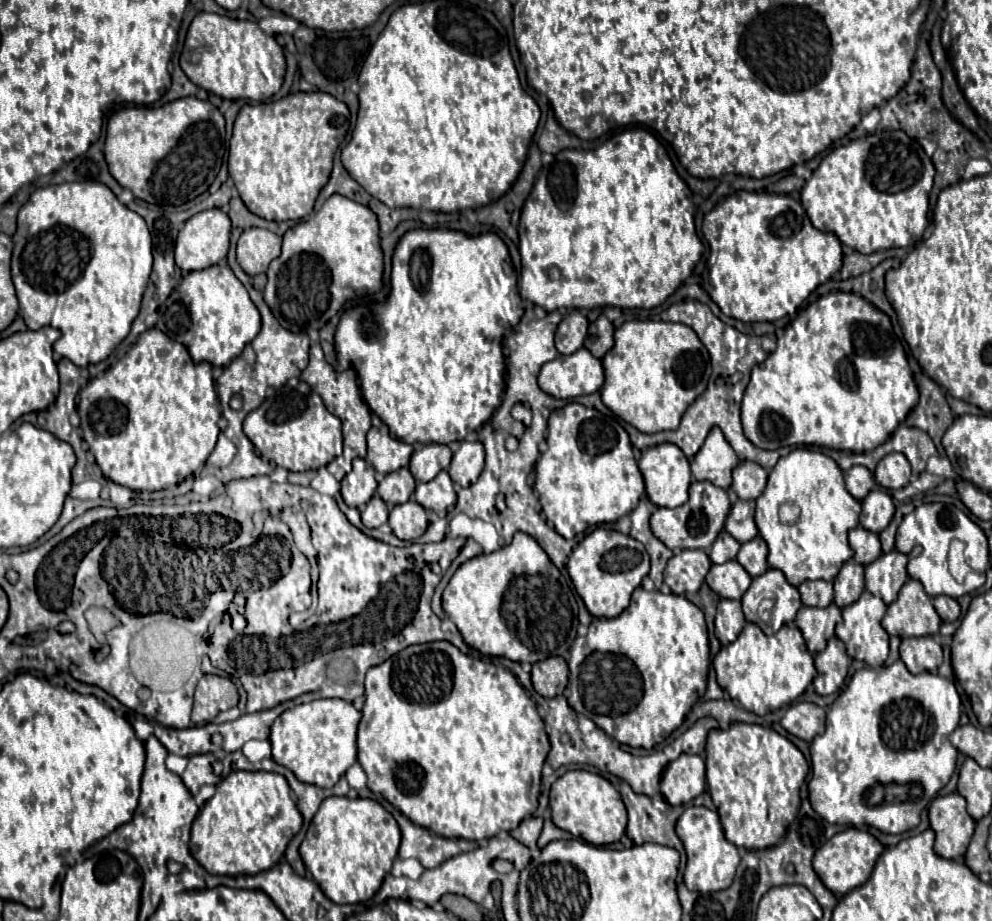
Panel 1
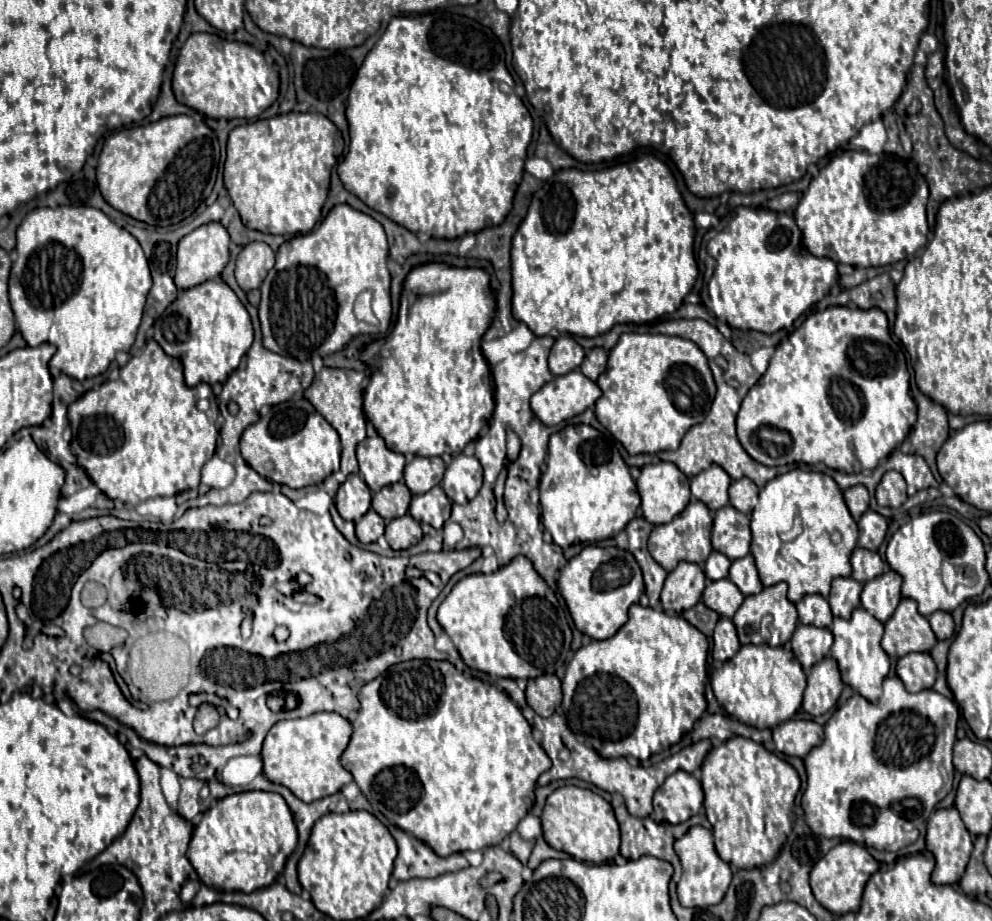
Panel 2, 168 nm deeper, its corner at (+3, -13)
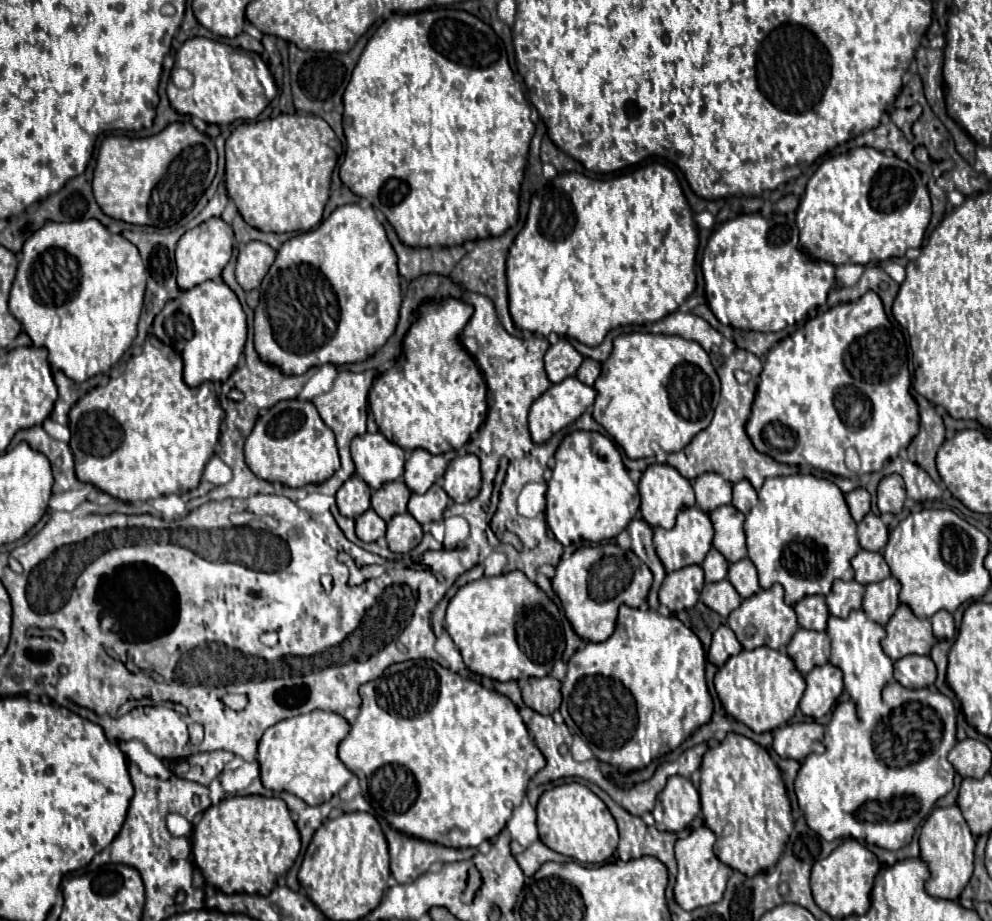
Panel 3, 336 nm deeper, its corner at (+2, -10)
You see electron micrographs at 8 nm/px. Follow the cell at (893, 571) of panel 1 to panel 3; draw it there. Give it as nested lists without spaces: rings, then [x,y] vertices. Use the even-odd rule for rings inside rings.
[[[886,577],[884,581],[870,583],[866,585],[862,609],[872,621],[886,625],[900,605],[898,593],[900,593],[900,581],[896,577]]]

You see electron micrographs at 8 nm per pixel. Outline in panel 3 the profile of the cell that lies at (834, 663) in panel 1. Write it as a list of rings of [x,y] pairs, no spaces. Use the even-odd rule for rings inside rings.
[[[826,663],[814,667],[806,675],[806,691],[800,699],[800,711],[814,719],[824,717],[834,707],[842,689],[842,671],[836,665]]]

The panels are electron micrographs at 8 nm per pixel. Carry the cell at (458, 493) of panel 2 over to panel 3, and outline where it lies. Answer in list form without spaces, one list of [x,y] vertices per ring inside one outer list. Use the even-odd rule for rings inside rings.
[[[468,453],[464,457],[452,459],[444,473],[442,487],[456,503],[466,503],[474,499],[482,487],[478,457]]]

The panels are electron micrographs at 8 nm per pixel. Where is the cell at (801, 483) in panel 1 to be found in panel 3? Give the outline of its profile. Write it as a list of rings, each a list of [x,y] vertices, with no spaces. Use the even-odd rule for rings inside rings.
[[[810,473],[774,477],[764,481],[762,489],[758,491],[758,501],[760,503],[752,507],[750,515],[746,517],[744,531],[748,543],[748,557],[758,569],[758,579],[762,589],[770,589],[774,583],[780,583],[786,591],[784,595],[786,603],[794,605],[806,595],[828,595],[834,579],[844,579],[844,581],[854,579],[854,569],[850,565],[850,559],[860,551],[856,537],[856,523],[848,511],[844,493],[838,489],[836,483]]]

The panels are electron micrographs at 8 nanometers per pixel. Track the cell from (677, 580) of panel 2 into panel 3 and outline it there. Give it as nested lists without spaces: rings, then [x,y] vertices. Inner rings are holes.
[[[688,565],[684,569],[672,571],[662,581],[660,603],[666,605],[672,613],[682,609],[690,609],[700,599],[700,591],[704,587],[704,571],[700,565]]]

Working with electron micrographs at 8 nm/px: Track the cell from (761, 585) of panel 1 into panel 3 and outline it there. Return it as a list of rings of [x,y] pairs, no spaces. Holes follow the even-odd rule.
[[[772,585],[770,589],[758,591],[754,597],[748,597],[740,603],[734,613],[728,617],[730,629],[736,633],[738,641],[742,643],[744,649],[756,649],[762,645],[768,645],[772,649],[784,649],[790,641],[790,637],[798,631],[798,621],[796,613],[790,605],[784,603],[784,589],[782,585]]]

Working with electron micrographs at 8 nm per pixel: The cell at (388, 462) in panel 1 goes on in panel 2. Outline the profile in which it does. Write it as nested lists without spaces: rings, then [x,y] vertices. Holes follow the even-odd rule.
[[[381,436],[365,438],[361,444],[357,444],[357,460],[361,476],[371,492],[381,490],[383,486],[391,486],[403,478],[403,454],[391,452]]]

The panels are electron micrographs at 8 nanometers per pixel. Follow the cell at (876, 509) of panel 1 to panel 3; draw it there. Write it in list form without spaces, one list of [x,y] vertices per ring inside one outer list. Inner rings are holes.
[[[868,513],[858,523],[858,541],[860,541],[860,547],[866,551],[882,551],[882,547],[888,541],[886,523],[878,515]]]

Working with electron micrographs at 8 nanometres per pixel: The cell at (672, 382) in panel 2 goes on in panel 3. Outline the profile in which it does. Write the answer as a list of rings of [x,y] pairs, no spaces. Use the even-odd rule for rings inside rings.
[[[622,333],[622,335],[618,335],[618,337],[614,339],[614,349],[612,349],[610,357],[602,363],[602,373],[600,373],[598,381],[594,383],[594,389],[598,391],[598,395],[596,395],[596,403],[594,403],[592,417],[608,431],[608,435],[616,441],[618,447],[624,449],[624,453],[626,453],[630,459],[640,459],[640,457],[650,457],[650,455],[654,455],[652,443],[656,443],[656,445],[658,445],[662,451],[666,451],[666,453],[674,453],[674,451],[684,449],[684,447],[692,441],[692,437],[694,437],[698,431],[706,429],[706,427],[710,425],[710,421],[712,421],[714,407],[718,405],[718,397],[720,397],[720,379],[718,379],[718,375],[716,375],[716,371],[714,371],[714,367],[712,367],[712,363],[710,363],[708,353],[706,353],[696,341],[688,341],[688,339],[682,339],[682,337],[678,337],[678,335]]]

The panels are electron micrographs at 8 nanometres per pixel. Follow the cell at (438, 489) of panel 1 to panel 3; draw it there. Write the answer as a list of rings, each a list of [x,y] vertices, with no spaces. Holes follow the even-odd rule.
[[[436,483],[432,485],[426,493],[418,495],[412,493],[408,501],[408,513],[418,521],[418,523],[432,523],[432,521],[442,521],[444,511],[448,505],[448,495],[446,491]]]

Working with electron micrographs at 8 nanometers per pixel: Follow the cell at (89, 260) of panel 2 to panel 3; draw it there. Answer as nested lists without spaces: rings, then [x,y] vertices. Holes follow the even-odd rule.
[[[98,219],[70,221],[70,223],[46,221],[44,227],[34,231],[24,241],[20,263],[18,263],[18,271],[16,271],[16,279],[14,279],[12,291],[10,291],[10,311],[22,323],[22,327],[30,335],[32,343],[36,347],[46,347],[48,349],[48,361],[50,361],[52,371],[62,371],[72,381],[86,381],[86,379],[90,379],[90,377],[94,377],[98,373],[106,373],[124,355],[124,351],[130,349],[130,345],[132,345],[132,341],[136,337],[136,323],[138,323],[140,309],[142,309],[142,303],[144,303],[144,291],[146,291],[146,267],[142,263],[138,247],[132,245],[126,237],[110,233]]]

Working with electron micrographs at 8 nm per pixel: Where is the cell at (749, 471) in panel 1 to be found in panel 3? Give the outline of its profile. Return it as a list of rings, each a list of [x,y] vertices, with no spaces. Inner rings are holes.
[[[742,479],[738,483],[734,483],[734,499],[732,505],[742,511],[744,515],[752,509],[752,503],[756,501],[756,489],[750,485],[750,481]]]

